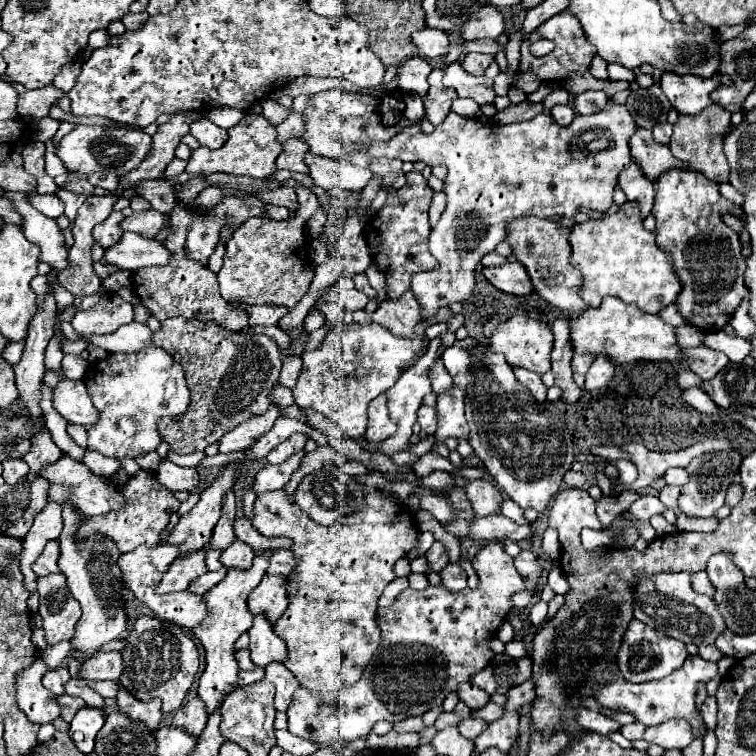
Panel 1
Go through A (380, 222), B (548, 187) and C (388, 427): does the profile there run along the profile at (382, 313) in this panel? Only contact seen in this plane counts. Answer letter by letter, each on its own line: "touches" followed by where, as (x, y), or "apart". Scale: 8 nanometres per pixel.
A: touches (399, 296)
B: touches (417, 303)
C: apart

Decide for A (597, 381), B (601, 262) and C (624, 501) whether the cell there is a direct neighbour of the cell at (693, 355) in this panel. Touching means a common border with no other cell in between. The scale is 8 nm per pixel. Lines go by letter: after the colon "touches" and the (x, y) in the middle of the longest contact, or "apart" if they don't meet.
A: apart
B: apart
C: apart

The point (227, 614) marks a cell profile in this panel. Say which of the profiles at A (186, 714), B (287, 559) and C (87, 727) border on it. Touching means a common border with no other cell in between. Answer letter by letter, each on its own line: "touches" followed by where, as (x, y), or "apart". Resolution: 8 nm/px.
A: touches (203, 701)
B: touches (269, 562)
C: apart

